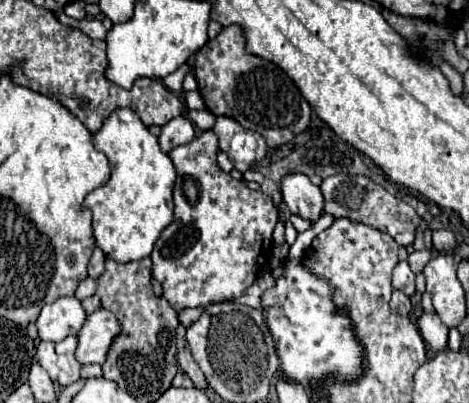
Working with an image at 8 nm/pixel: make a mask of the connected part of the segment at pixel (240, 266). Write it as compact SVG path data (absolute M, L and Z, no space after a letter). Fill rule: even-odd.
M211 130L169 152L177 168L175 222L155 242L151 262L153 278L163 286L163 298L177 312L241 296L255 282L273 248L271 234L279 218L271 196L249 190L245 182L223 172L217 166L217 152L217 136Z

